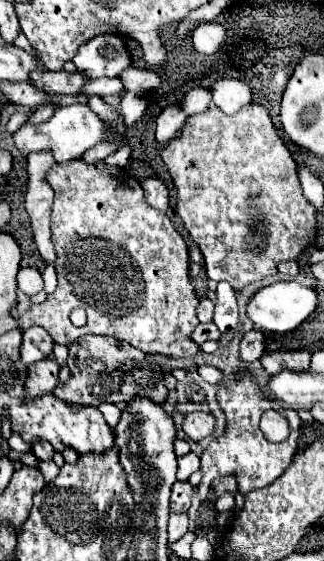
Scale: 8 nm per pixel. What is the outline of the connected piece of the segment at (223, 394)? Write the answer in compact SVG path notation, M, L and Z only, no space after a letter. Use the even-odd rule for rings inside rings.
M247 371L237 373L235 379L229 379L225 383L219 385L217 393L217 403L225 413L227 419L227 427L225 433L215 437L207 447L205 447L205 457L201 453L201 469L203 469L203 477L198 486L198 493L201 503L206 501L206 491L209 490L211 481L215 477L225 477L225 475L235 475L237 479L237 487L241 495L251 493L253 489L261 489L269 483L273 483L291 463L295 451L297 451L297 439L301 435L301 425L303 421L299 419L295 409L283 409L283 415L289 421L289 437L281 443L271 443L265 439L265 435L259 429L259 419L261 415L271 409L267 405L267 395L261 391L261 387L257 385L255 377ZM266 404L266 405L265 405ZM205 497L205 499L201 499Z

